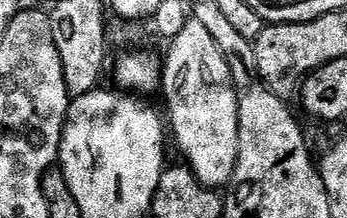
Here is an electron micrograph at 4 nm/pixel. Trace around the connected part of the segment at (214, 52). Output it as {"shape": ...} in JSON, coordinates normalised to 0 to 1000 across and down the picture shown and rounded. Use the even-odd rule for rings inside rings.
{"shape":[[[550,83],[522,133],[513,165],[493,174],[484,206],[490,206],[490,243],[473,261],[473,312],[467,321],[467,394],[461,404],[461,436],[478,450],[478,509],[490,523],[490,555],[484,537],[484,583],[496,606],[501,596],[501,638],[513,651],[513,674],[524,688],[524,711],[533,743],[542,752],[553,798],[571,821],[585,858],[608,867],[640,867],[648,839],[660,844],[674,817],[674,780],[680,775],[680,739],[686,734],[686,427],[674,413],[674,376],[663,367],[663,321],[657,317],[657,280],[646,280],[646,261],[634,243],[634,225],[622,206],[622,188],[599,151],[599,133],[588,133],[588,115],[576,115],[576,96],[565,83]]]}

